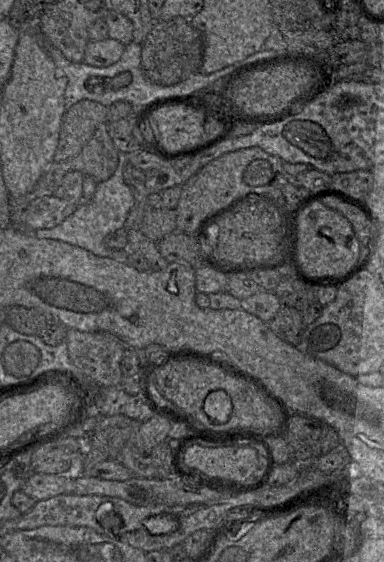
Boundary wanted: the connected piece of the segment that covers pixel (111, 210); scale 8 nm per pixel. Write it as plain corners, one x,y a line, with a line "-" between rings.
119,151
119,162
118,162
116,171
108,180
97,183
95,193
94,193
92,199
90,201
83,201
82,203
80,203
77,206
77,209
75,210
75,212
72,213
70,216
68,216
59,225
57,225
51,229
36,230
34,232
35,236
38,239
59,240
59,241
80,247
82,249
85,249
99,257
108,257
108,258
112,258
118,262
126,262
126,258
128,257
130,252
137,251
137,250
110,249
105,245
104,238
108,234
124,227
124,223
127,218
127,215
135,204
134,190
124,182
123,176
122,176
124,167
126,166
127,163
129,163
129,156
130,156
129,153

